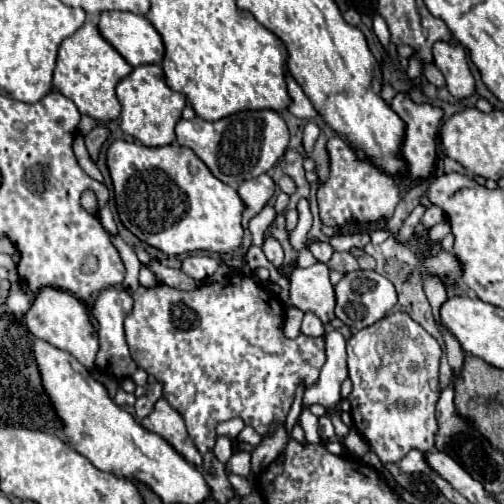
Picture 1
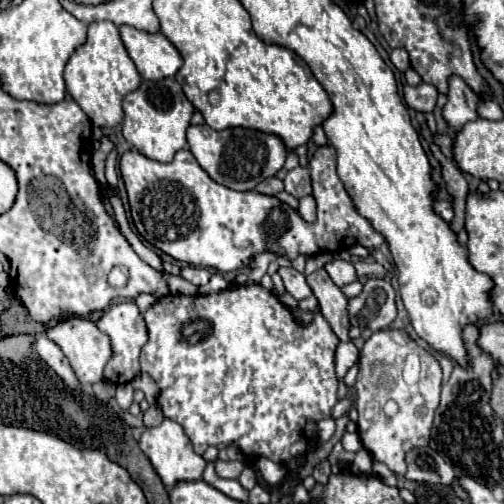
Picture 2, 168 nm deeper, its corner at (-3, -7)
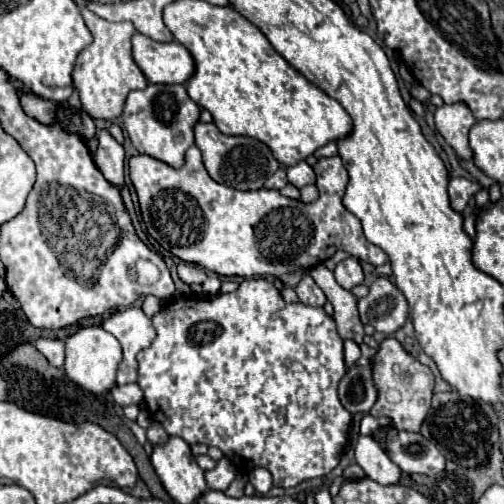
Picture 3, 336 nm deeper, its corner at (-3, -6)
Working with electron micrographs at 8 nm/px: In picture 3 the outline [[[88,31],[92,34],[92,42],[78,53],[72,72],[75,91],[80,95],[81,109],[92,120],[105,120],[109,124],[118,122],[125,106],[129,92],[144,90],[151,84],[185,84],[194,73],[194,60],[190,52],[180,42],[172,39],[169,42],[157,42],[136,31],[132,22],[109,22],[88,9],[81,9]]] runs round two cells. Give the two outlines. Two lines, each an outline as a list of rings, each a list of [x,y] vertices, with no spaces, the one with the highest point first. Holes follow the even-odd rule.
[[[85,8],[81,9],[81,13],[88,27],[88,31],[92,34],[92,42],[84,50],[81,50],[76,57],[75,66],[71,74],[74,89],[80,95],[79,98],[82,103],[81,109],[88,114],[88,117],[94,121],[105,120],[109,124],[118,122],[129,92],[144,90],[149,84],[146,76],[138,68],[138,65],[134,62],[134,57],[132,57],[131,38],[136,33],[136,28],[134,28],[132,22],[128,21],[109,22],[108,20],[103,20],[97,14]]]
[[[136,31],[131,38],[134,62],[151,84],[185,84],[194,73],[194,60],[180,42],[157,42]]]

